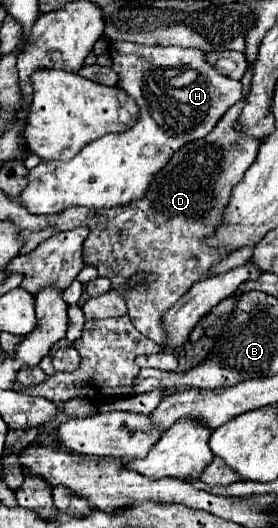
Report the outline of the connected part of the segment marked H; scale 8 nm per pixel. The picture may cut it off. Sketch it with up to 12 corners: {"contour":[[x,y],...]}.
{"contour":[[110,43],[124,133],[30,171],[34,215],[122,207],[242,99],[198,49]]}

